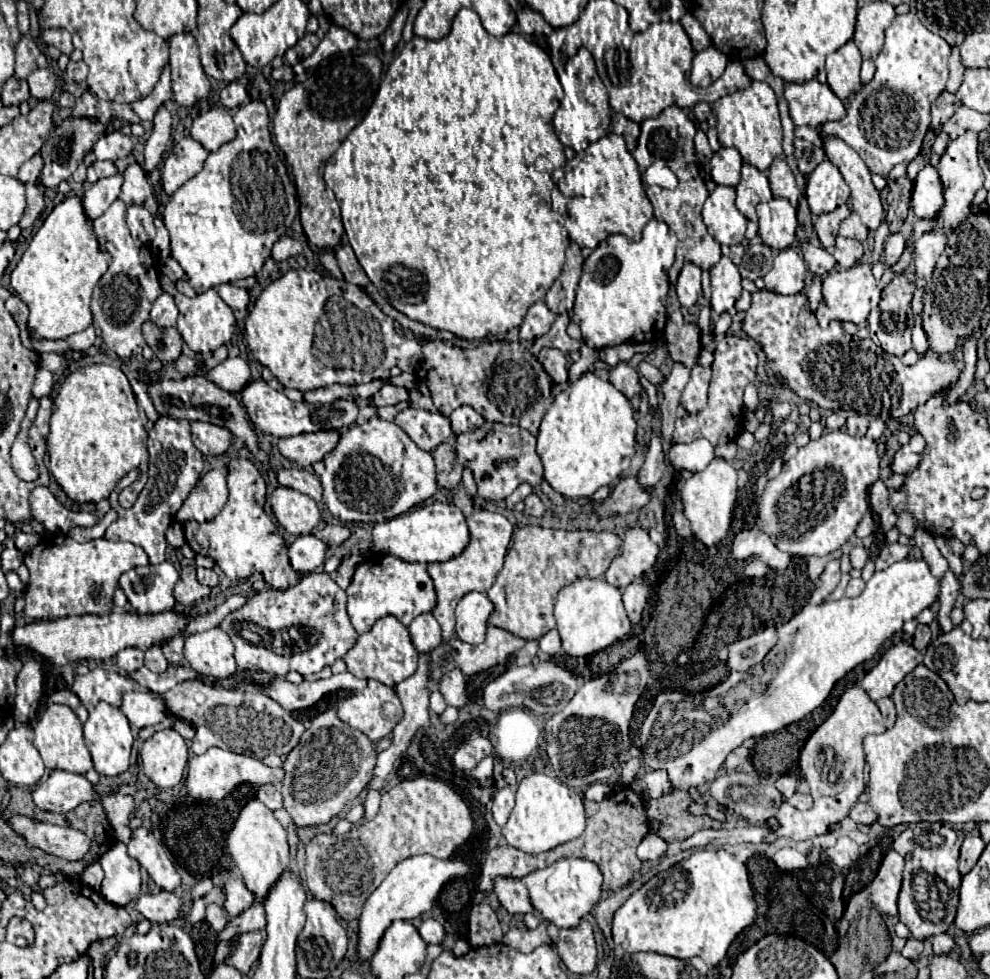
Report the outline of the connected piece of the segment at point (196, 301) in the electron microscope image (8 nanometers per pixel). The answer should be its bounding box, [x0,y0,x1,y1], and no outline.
[161,275,235,357]

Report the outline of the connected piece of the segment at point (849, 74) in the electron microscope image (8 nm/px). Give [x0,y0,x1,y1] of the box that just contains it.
[827,41,862,101]

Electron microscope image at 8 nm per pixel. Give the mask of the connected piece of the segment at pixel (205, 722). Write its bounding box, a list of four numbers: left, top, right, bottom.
[161,681,305,759]

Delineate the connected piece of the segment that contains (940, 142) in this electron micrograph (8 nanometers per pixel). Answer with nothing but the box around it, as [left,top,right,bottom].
[929,131,949,165]

